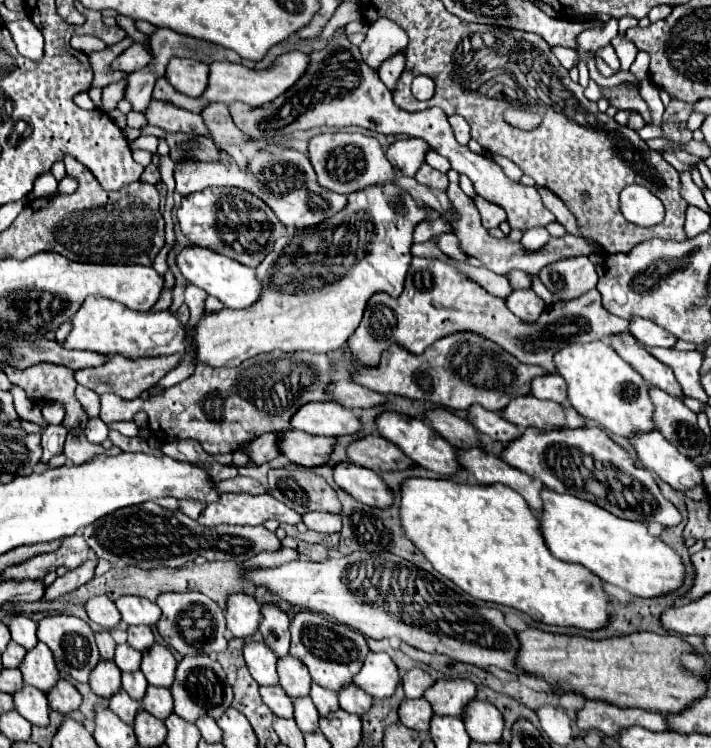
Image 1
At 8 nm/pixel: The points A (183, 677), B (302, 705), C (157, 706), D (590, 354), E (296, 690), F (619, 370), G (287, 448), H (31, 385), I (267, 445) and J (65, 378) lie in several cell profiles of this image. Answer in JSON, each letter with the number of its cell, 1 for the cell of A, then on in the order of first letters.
{"A":1,"B":2,"C":3,"D":4,"E":5,"F":4,"G":6,"H":7,"I":8,"J":7}

